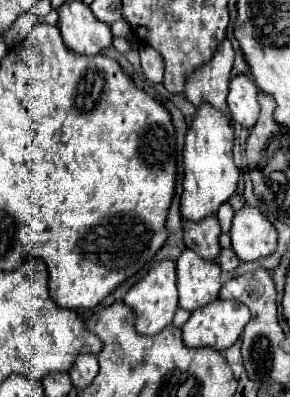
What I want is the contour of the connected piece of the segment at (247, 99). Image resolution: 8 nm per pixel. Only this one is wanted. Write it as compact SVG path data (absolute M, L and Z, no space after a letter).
M239 74L231 80L227 104L229 104L229 114L235 124L239 124L243 128L255 126L255 122L259 118L257 94L259 94L259 88L255 86L253 80L249 80L249 76Z

